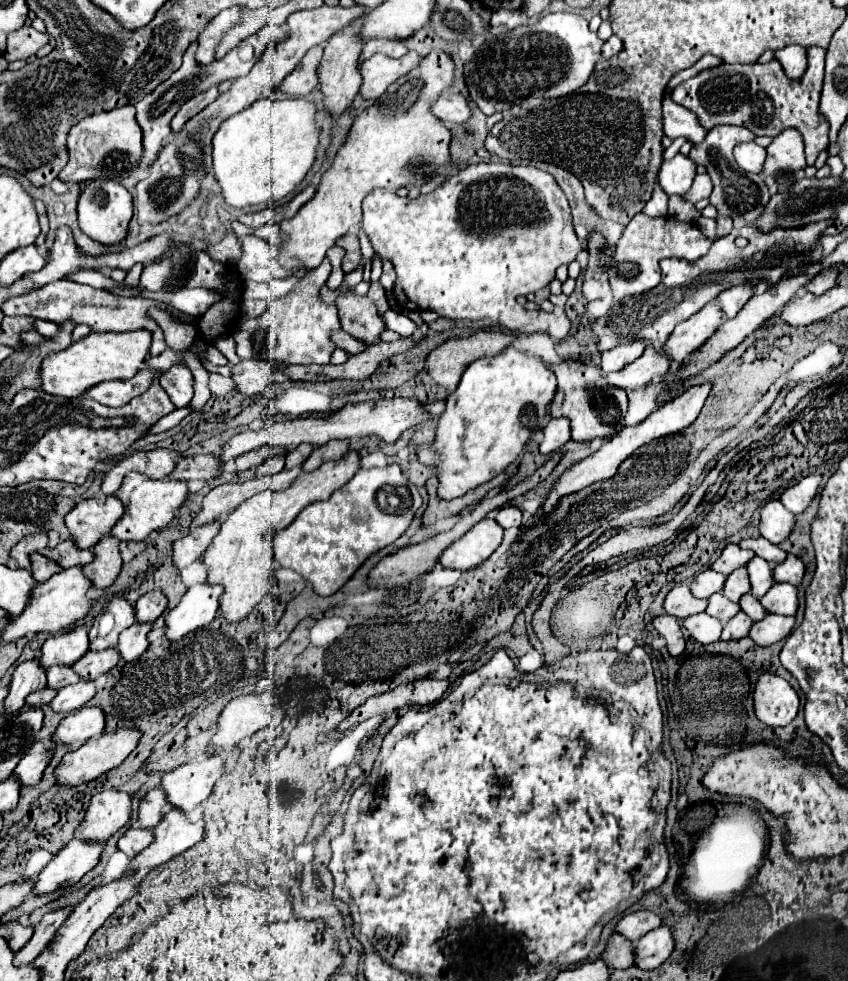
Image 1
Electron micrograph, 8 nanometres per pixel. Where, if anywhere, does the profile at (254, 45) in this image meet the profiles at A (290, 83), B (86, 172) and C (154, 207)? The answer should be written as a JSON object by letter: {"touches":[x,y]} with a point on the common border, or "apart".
{"A":"apart","B":{"touches":[141,134]},"C":{"touches":[262,55]}}

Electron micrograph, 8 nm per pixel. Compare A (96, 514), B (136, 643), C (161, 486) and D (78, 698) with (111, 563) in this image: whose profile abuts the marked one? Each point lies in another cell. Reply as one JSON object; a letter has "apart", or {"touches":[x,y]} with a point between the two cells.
{"A":{"touches":[99,539]},"B":"apart","C":{"touches":[114,538]},"D":"apart"}

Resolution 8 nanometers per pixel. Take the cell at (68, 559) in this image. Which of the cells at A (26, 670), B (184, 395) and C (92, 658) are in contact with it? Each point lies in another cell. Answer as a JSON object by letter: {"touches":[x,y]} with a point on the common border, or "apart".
{"A":"apart","B":"apart","C":"apart"}

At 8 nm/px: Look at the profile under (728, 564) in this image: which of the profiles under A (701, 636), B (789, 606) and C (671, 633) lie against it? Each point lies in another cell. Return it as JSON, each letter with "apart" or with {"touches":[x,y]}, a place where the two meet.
{"A":"apart","B":"apart","C":"apart"}

